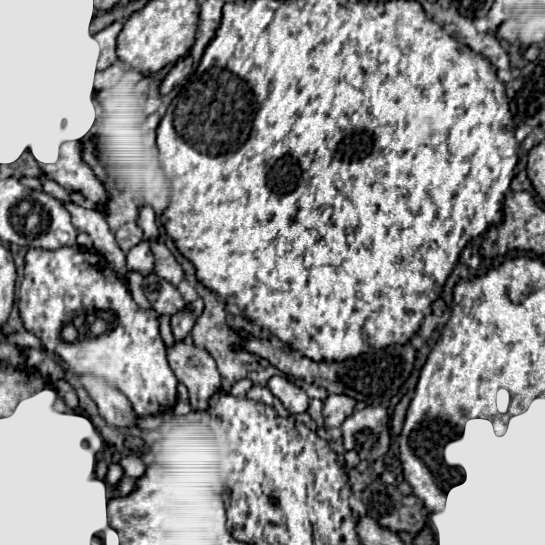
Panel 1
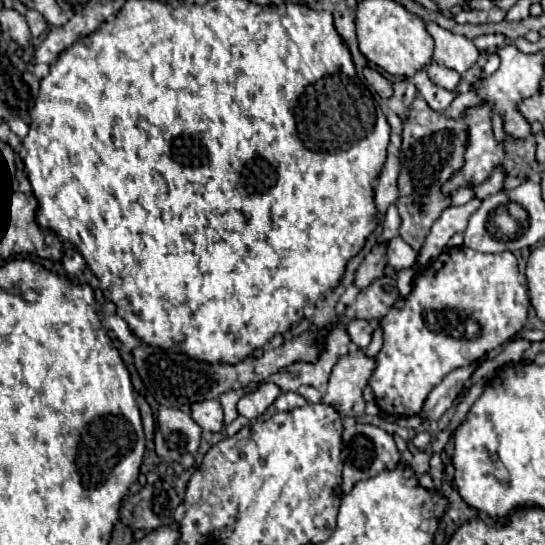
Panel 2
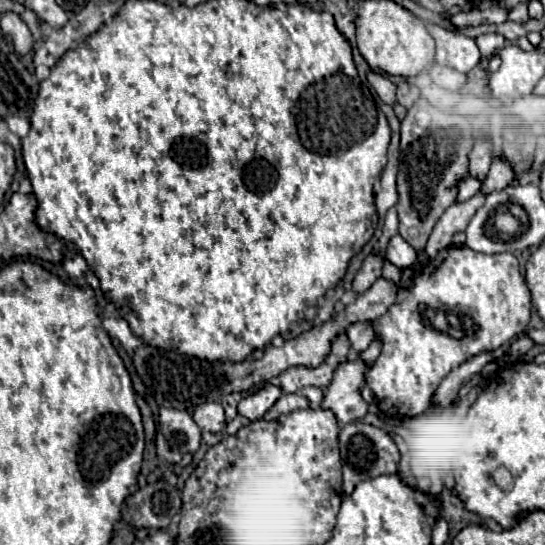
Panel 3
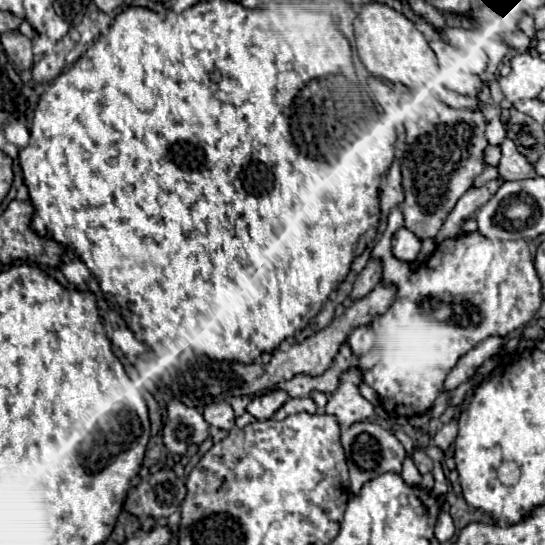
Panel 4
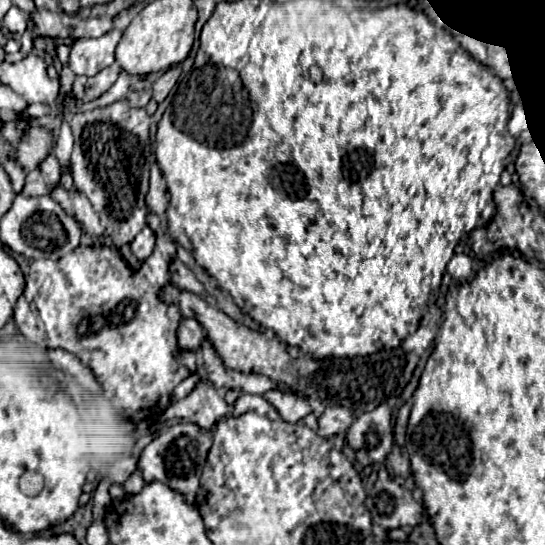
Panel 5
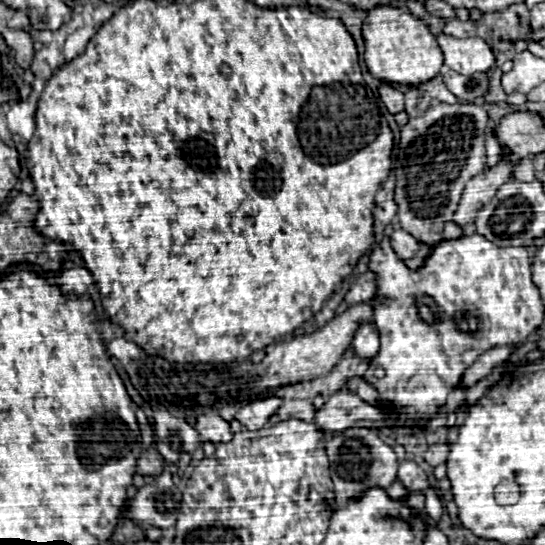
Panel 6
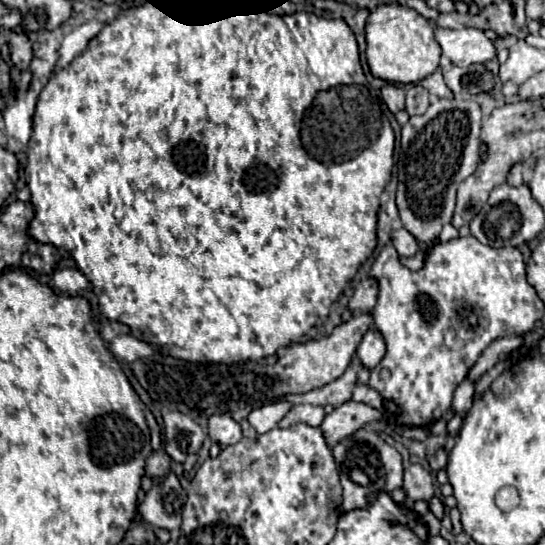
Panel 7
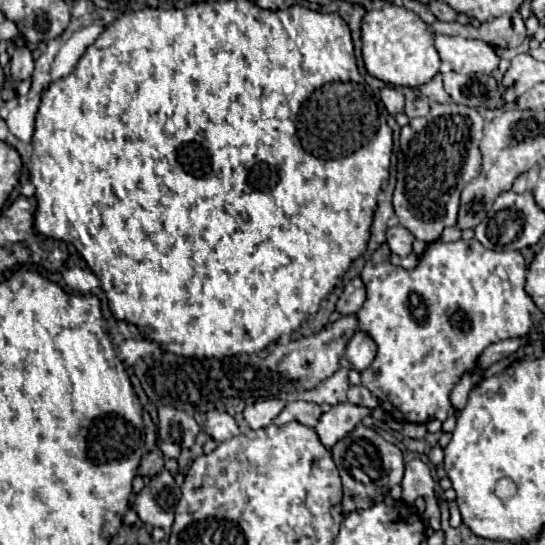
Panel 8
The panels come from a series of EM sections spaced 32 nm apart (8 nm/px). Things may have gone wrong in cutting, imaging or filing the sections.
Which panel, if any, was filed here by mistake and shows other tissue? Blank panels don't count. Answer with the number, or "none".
none

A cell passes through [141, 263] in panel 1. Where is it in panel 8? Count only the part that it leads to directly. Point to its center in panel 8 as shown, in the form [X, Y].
[400, 241]

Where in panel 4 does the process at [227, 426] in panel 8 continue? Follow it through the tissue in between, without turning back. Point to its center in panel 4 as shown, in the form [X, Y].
[220, 415]

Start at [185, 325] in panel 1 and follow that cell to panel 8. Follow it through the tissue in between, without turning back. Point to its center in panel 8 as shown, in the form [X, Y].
[361, 352]

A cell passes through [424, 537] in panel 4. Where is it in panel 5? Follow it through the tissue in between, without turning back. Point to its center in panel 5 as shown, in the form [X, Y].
[158, 539]

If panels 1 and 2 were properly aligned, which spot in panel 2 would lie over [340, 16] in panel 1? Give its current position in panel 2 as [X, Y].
[213, 19]

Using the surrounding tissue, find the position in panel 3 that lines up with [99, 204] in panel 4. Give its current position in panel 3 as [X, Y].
[101, 199]

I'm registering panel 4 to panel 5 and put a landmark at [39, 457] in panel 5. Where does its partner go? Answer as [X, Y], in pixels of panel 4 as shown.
[503, 448]

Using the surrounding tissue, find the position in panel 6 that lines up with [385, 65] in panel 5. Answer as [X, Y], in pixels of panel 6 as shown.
[154, 57]

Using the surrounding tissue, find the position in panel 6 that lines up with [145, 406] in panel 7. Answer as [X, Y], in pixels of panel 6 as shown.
[136, 407]

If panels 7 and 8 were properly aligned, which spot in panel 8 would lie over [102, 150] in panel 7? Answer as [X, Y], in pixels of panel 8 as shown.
[105, 148]

